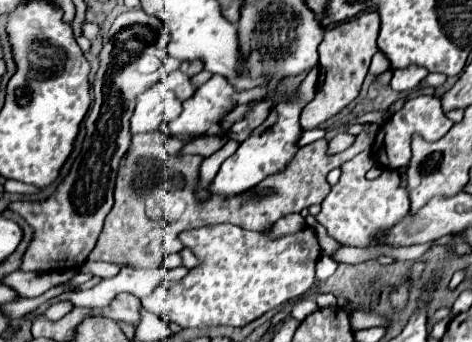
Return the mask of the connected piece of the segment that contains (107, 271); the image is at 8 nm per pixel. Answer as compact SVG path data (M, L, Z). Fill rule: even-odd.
M87 261L81 271L89 271L101 279L109 279L109 277L115 277L119 273L119 265L113 265L113 263L95 263L95 261Z

